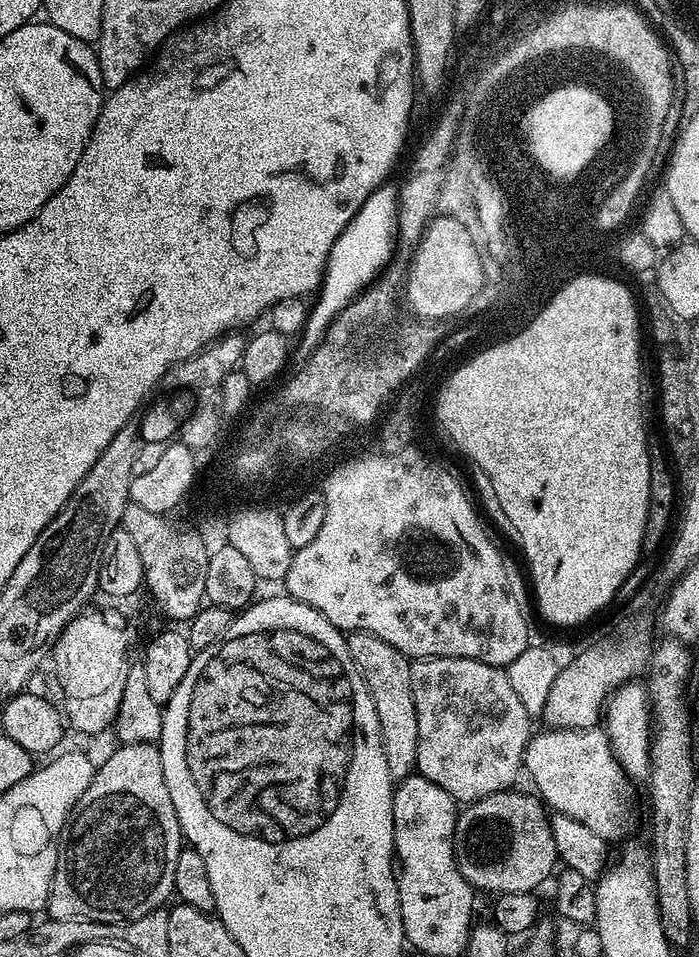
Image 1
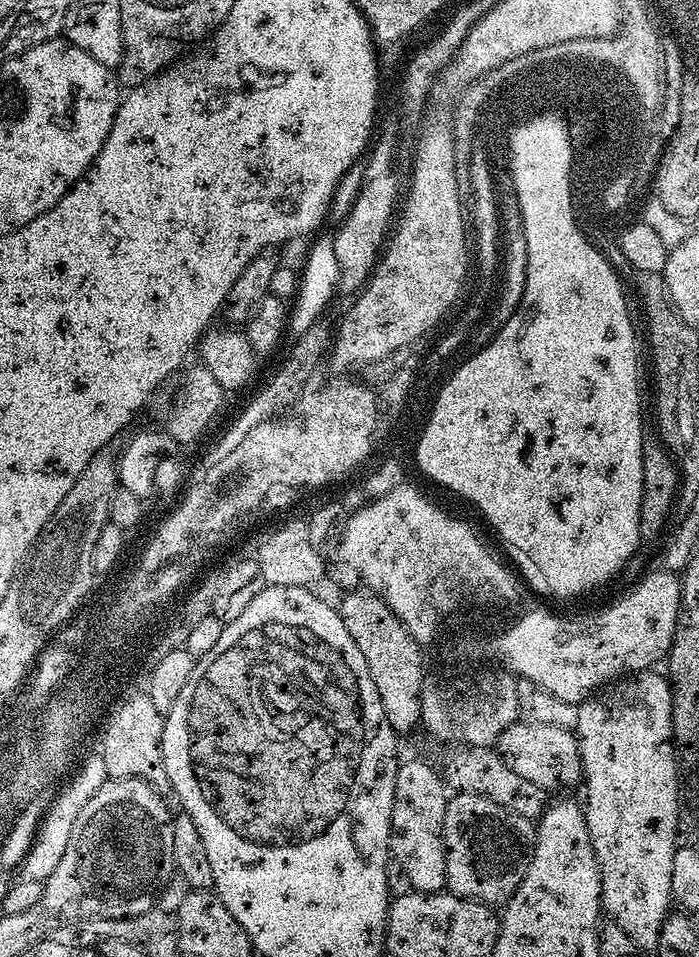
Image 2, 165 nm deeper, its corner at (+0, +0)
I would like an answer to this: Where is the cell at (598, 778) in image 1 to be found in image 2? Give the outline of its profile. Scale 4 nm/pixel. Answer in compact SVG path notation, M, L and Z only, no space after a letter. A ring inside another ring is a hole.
M517 722L500 736L498 751L510 770L546 790L572 788L581 783L580 743L576 741L575 731L562 726Z

